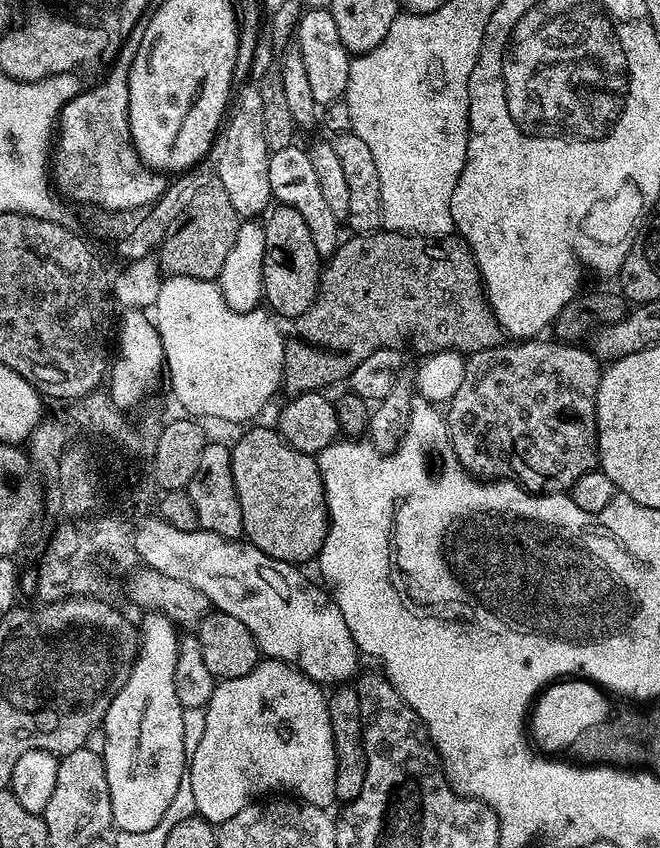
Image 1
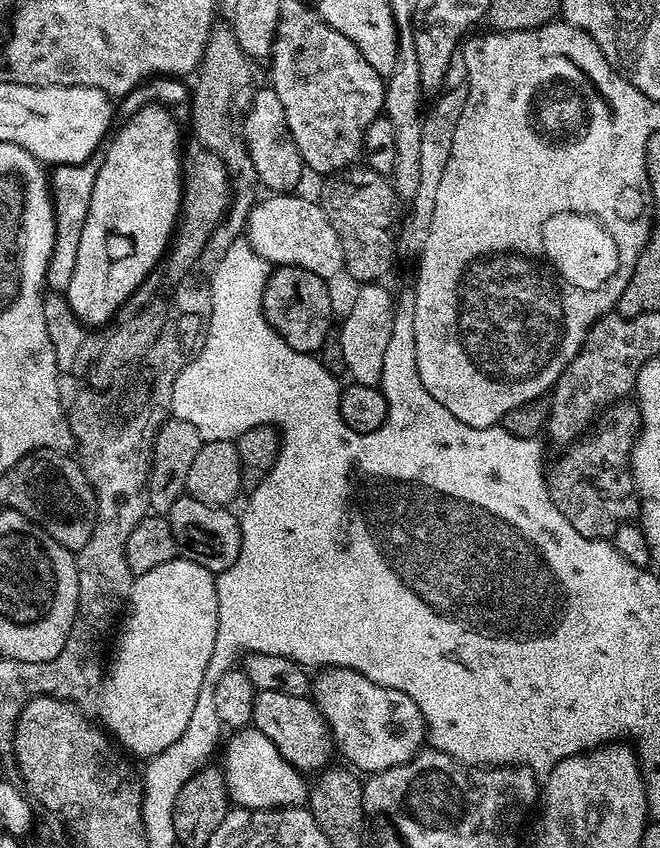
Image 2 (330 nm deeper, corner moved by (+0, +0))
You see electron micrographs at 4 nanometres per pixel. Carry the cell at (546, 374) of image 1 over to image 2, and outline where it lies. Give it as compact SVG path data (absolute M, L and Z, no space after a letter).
M625 398L611 405L611 412L612 424L606 425L597 436L573 440L546 472L552 505L578 534L591 540L608 540L618 526L631 524L640 515L640 496L632 476L632 446L640 431L640 410L631 399Z

